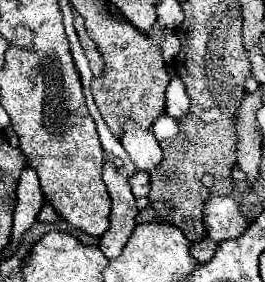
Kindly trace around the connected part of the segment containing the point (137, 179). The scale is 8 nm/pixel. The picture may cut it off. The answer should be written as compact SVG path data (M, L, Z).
M137 172L129 178L129 184L131 184L131 190L135 194L135 198L147 198L149 194L149 174L145 172Z

